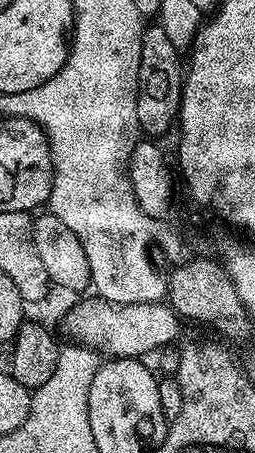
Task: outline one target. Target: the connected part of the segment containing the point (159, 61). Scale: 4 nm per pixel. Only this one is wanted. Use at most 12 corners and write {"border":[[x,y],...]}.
{"border":[[149,23],[138,58],[138,118],[164,132],[180,115],[180,52]]}

